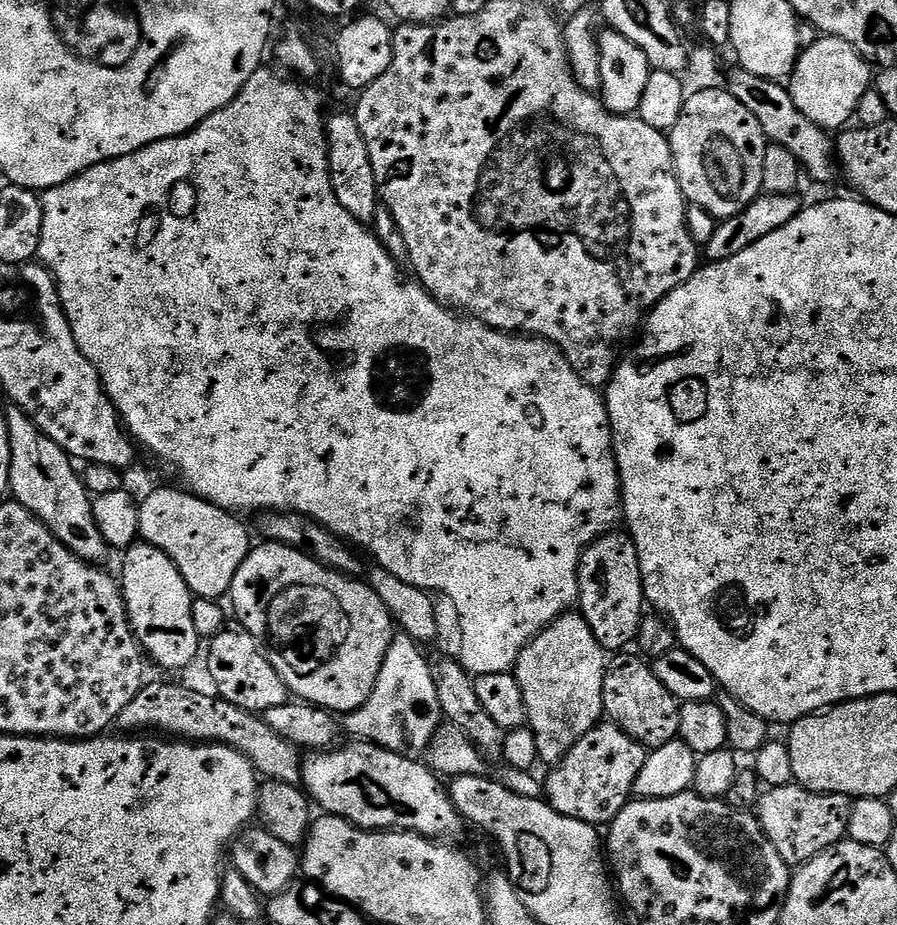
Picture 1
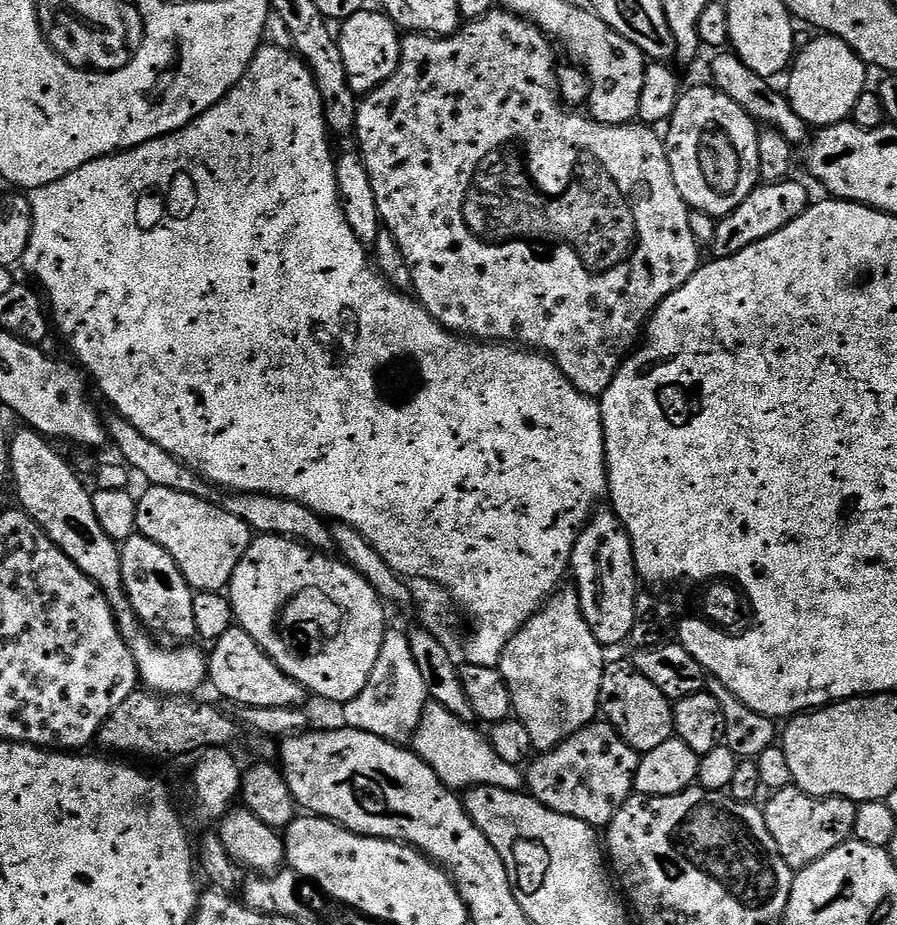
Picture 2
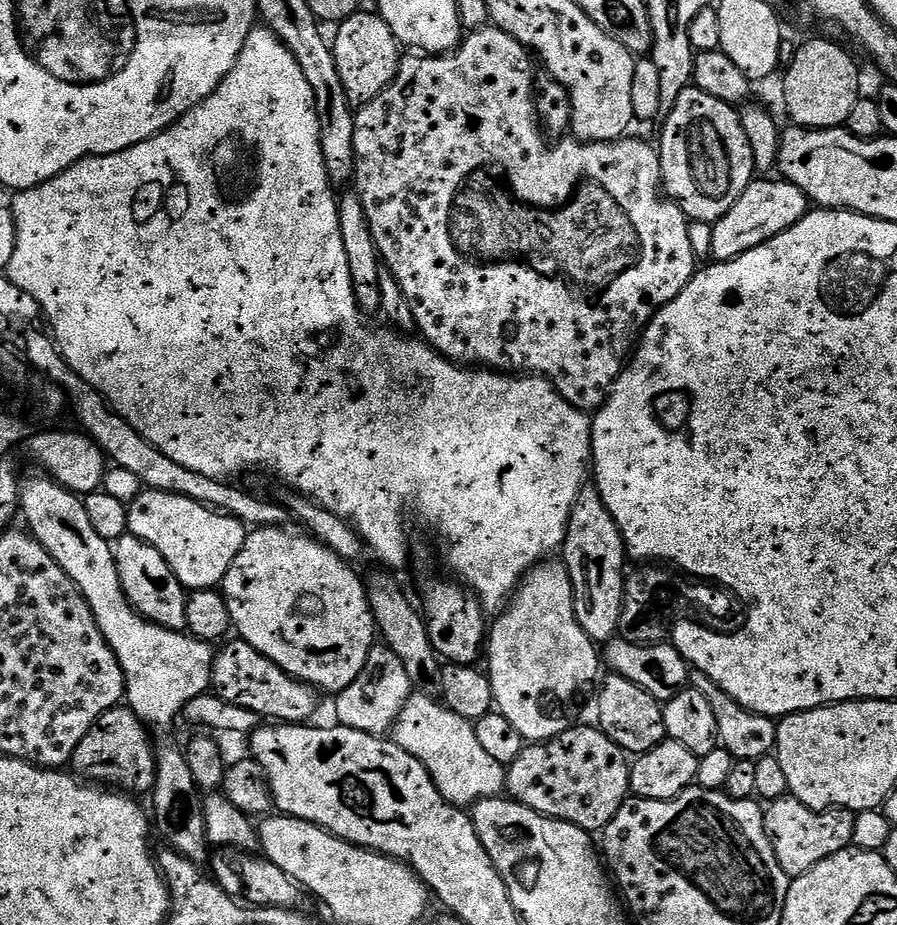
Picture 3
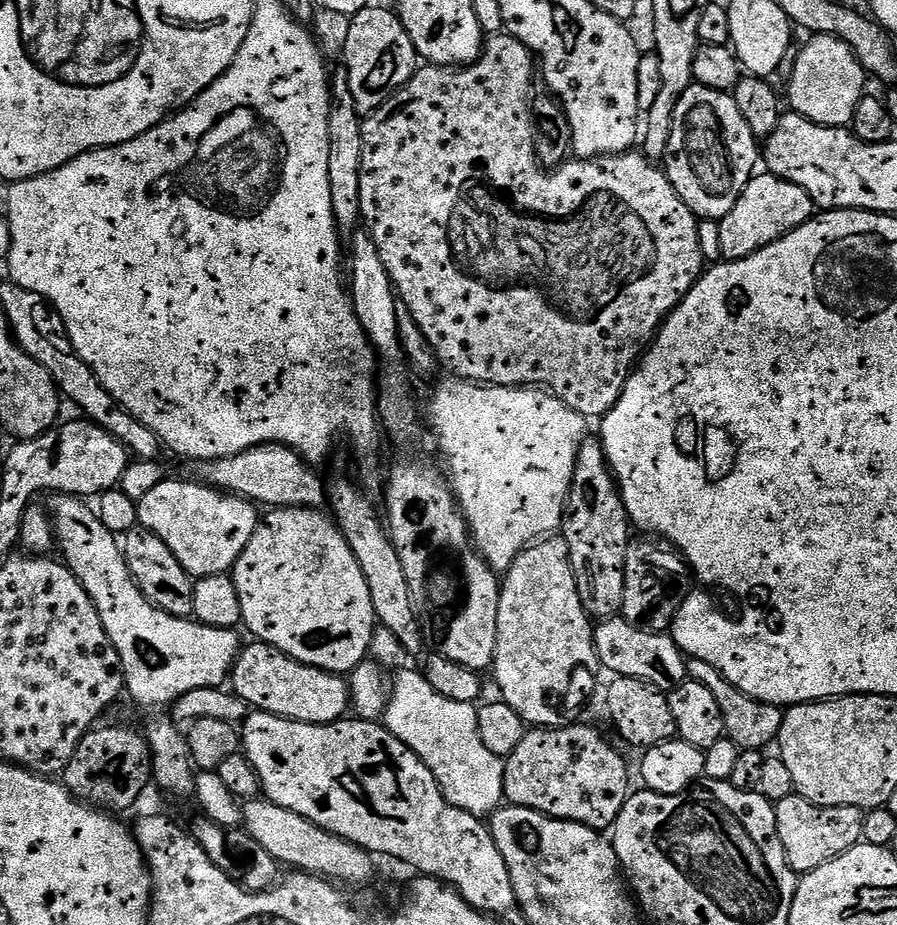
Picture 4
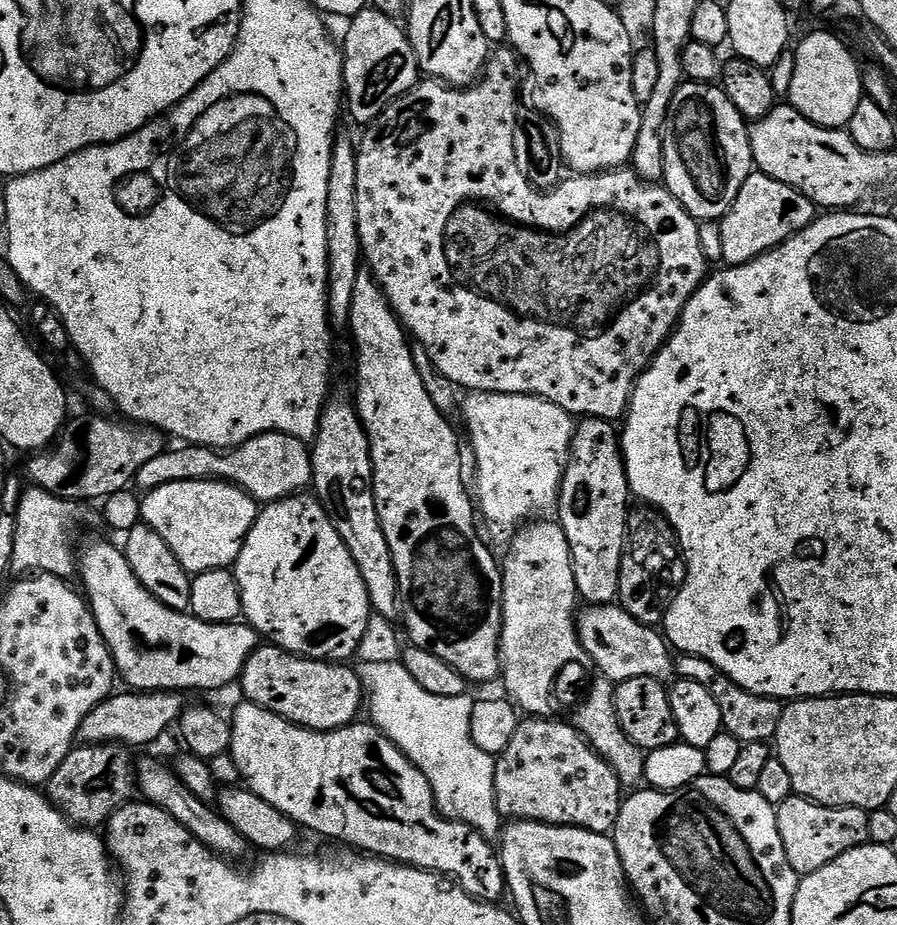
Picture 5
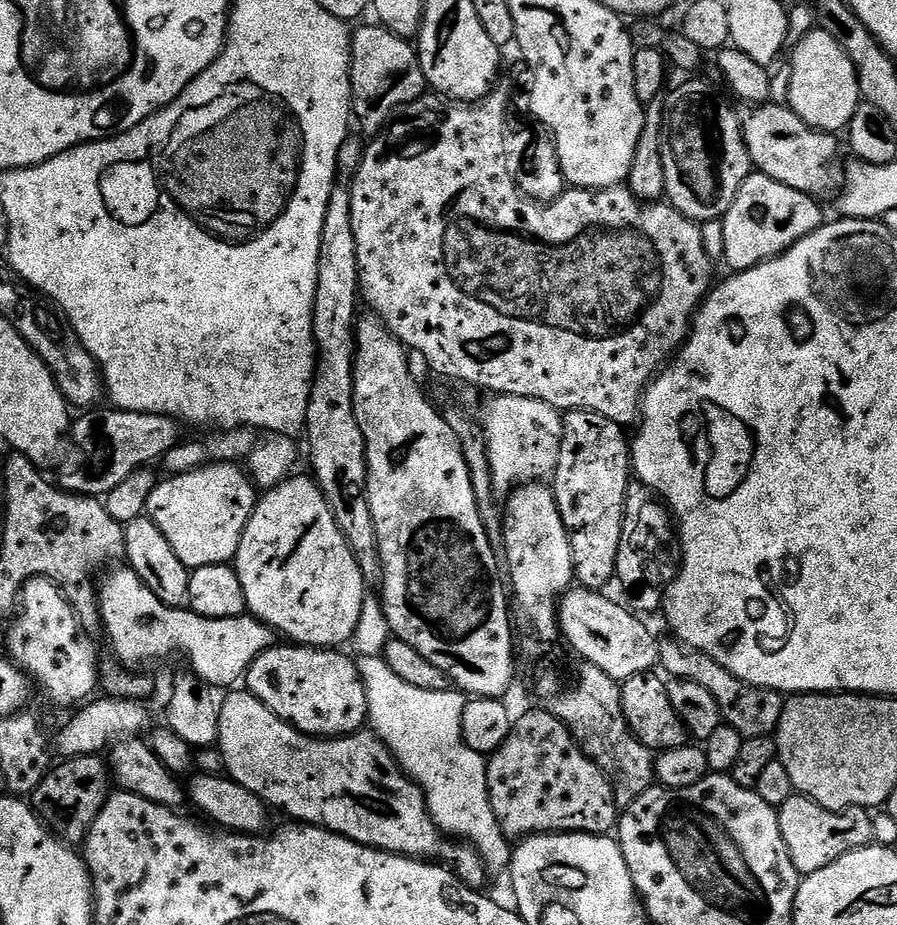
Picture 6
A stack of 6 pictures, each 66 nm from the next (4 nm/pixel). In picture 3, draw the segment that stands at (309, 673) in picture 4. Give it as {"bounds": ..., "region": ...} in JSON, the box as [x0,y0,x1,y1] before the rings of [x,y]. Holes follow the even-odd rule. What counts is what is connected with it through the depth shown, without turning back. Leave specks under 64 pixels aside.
{"bounds":[214,638,318,724],"region":[[[236,638],[233,644],[227,644],[223,645],[224,653],[219,653],[218,663],[214,668],[214,688],[219,696],[276,722],[298,724],[311,721],[311,716],[316,712],[318,694],[313,685],[284,672],[273,660],[254,650],[254,646],[250,646],[242,638]]]}

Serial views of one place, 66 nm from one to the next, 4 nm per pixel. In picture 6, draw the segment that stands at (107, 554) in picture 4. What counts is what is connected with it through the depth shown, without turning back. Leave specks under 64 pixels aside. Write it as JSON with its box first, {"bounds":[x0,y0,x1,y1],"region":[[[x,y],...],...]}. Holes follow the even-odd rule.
{"bounds":[98,566,273,690],"region":[[[131,566],[123,567],[113,567],[113,572],[98,584],[102,632],[108,635],[121,665],[156,664],[171,656],[185,656],[187,667],[199,681],[213,689],[228,690],[245,679],[256,657],[273,647],[272,629],[255,616],[245,614],[215,620],[199,616],[184,606],[163,604]]]}

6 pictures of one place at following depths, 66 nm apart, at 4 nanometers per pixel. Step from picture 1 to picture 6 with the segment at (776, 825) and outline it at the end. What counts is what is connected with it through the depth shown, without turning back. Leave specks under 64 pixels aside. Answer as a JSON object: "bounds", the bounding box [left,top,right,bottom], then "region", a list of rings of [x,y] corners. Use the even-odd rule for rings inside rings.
{"bounds":[778,794,873,877],"region":[[[794,794],[786,803],[780,805],[778,811],[782,842],[786,842],[786,850],[801,877],[814,874],[830,866],[830,862],[872,844],[873,813],[863,808],[847,808],[844,812],[835,812],[821,804],[815,804],[807,796]]]}

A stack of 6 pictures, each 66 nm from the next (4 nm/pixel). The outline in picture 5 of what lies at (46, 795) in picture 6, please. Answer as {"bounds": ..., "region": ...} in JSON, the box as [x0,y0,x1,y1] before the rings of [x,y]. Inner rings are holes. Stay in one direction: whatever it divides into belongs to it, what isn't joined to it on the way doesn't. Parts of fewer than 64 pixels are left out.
{"bounds":[46,743,134,830],"region":[[[81,743],[79,746],[73,747],[70,754],[66,754],[66,758],[62,762],[62,766],[58,766],[58,770],[54,770],[54,774],[48,779],[46,785],[46,795],[48,801],[54,805],[62,815],[71,820],[77,826],[83,826],[89,830],[96,830],[107,825],[107,822],[113,813],[117,811],[123,804],[129,803],[131,792],[134,792],[134,760],[128,757],[129,749],[115,744],[86,744]]]}

